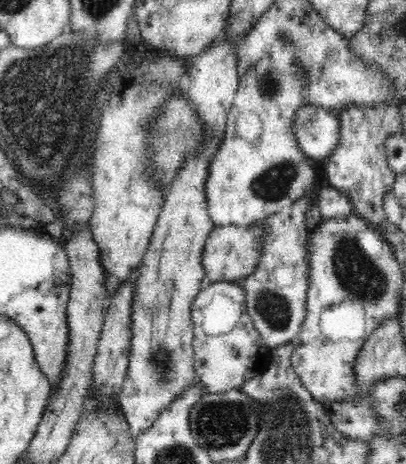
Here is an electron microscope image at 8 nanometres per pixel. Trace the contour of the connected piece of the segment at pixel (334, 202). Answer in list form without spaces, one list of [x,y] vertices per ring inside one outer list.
[[[324,184],[318,187],[315,195],[318,197],[317,209],[319,209],[322,221],[347,219],[353,211],[350,197],[332,186]]]

